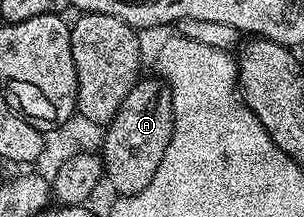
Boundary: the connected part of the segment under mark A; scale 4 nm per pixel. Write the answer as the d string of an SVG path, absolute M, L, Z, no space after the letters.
M138 79L137 85L123 98L123 106L115 114L113 121L104 129L104 144L99 149L103 161L103 176L117 196L134 196L151 183L159 162L171 142L173 133L173 103L171 90L164 80Z

